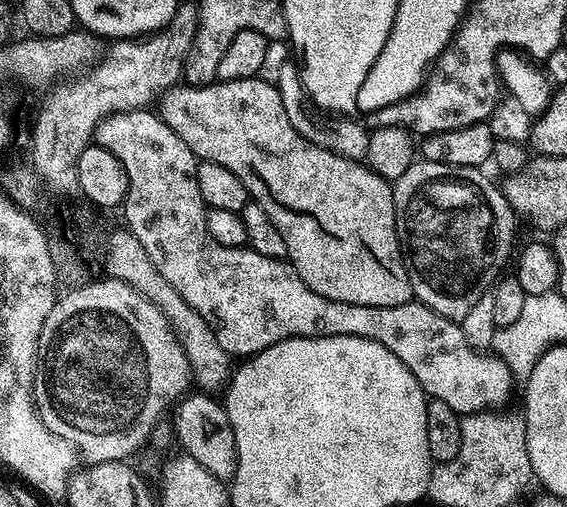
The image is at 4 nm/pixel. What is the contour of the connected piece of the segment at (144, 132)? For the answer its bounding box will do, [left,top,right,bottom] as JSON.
[93,109,516,417]

